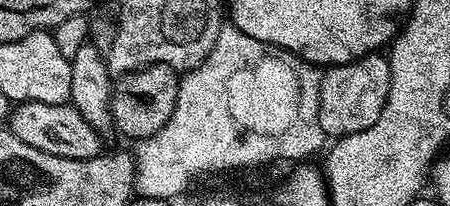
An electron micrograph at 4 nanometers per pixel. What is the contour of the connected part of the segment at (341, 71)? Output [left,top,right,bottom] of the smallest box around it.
[320,53,390,137]

